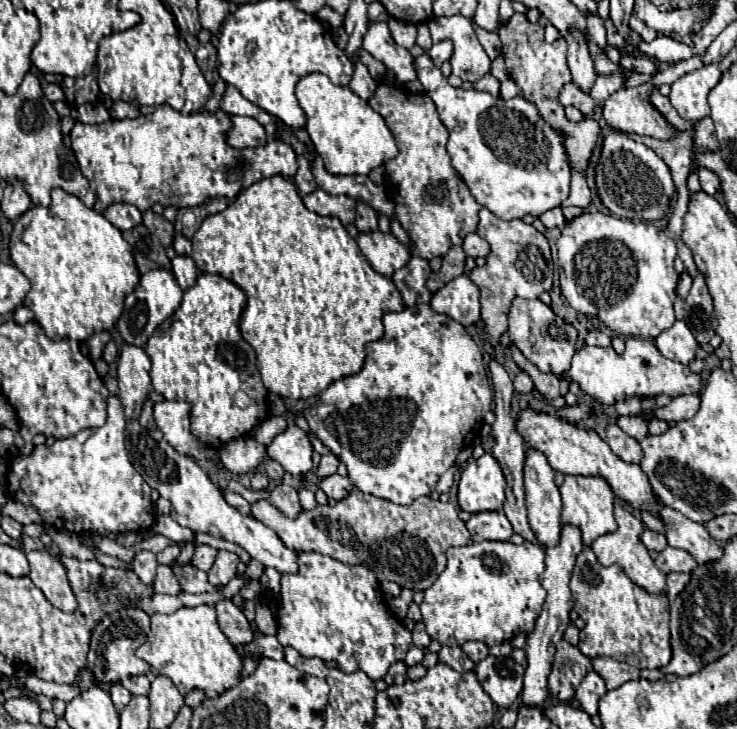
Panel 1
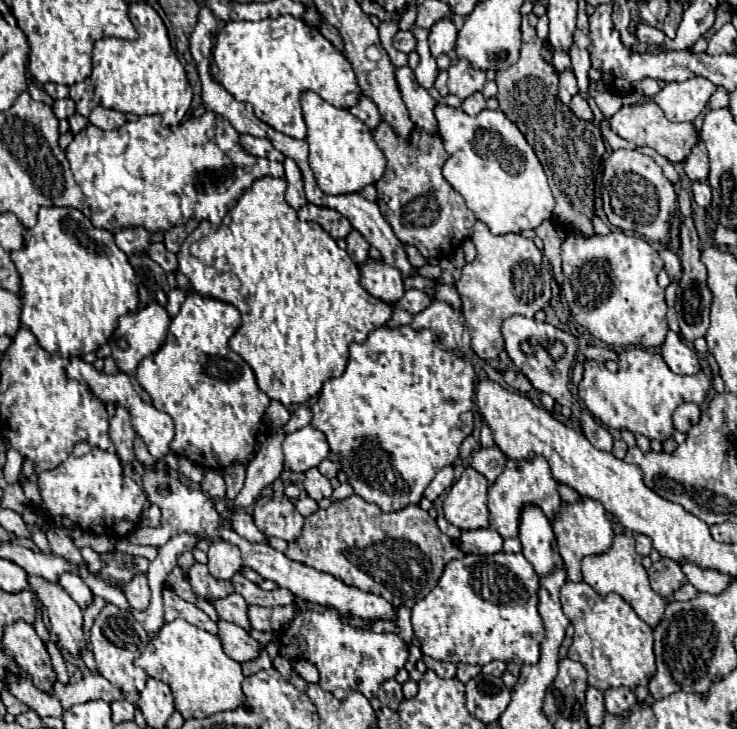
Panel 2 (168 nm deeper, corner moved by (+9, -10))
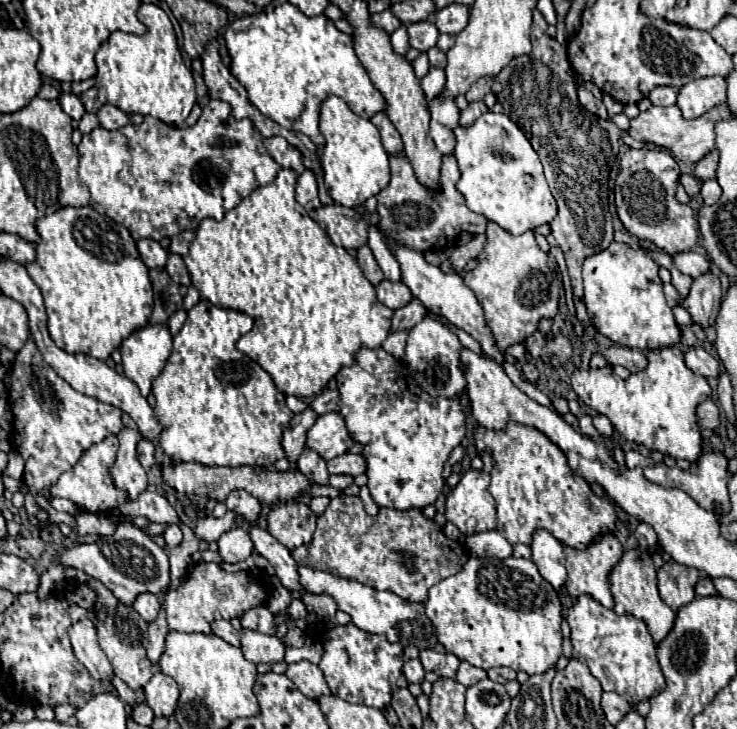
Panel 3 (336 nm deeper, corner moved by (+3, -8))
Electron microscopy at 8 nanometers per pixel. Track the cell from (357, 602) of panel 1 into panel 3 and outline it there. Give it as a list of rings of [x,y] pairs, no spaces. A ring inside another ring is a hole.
[[[354,623],[338,625],[324,633],[324,655],[318,667],[330,685],[332,695],[368,707],[382,709],[392,699],[392,689],[402,675],[402,645],[388,643],[382,635],[372,635],[358,629]]]

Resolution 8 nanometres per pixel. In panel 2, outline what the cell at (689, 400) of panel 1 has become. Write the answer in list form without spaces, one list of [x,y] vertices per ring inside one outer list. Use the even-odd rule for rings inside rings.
[[[682,403],[672,415],[674,427],[682,433],[686,433],[692,425],[696,425],[698,419],[700,419],[700,407],[696,403]]]

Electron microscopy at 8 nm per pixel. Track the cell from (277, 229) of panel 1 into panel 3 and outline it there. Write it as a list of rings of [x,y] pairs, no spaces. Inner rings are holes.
[[[280,169],[280,175],[276,177],[274,183],[266,185],[266,187],[258,187],[254,189],[246,199],[242,199],[242,203],[234,209],[230,209],[222,221],[214,221],[214,219],[204,219],[196,231],[196,237],[190,245],[190,253],[188,257],[190,259],[184,259],[186,267],[188,267],[188,273],[190,273],[190,279],[192,279],[192,285],[200,291],[200,297],[202,299],[208,299],[212,305],[224,305],[224,307],[230,307],[234,311],[240,311],[240,313],[246,313],[250,315],[256,325],[250,333],[246,333],[240,341],[238,341],[238,349],[248,355],[250,359],[254,359],[264,371],[268,371],[276,383],[276,387],[286,393],[286,395],[294,395],[294,397],[314,397],[318,395],[326,385],[328,381],[346,365],[354,365],[354,357],[358,353],[358,349],[376,349],[382,345],[382,341],[386,339],[386,333],[390,331],[390,319],[392,319],[392,311],[384,305],[380,305],[376,301],[376,291],[374,291],[374,285],[364,277],[362,269],[358,267],[358,263],[354,261],[354,257],[344,249],[344,247],[336,247],[330,243],[328,235],[324,233],[324,229],[310,219],[310,215],[306,213],[306,209],[294,199],[294,189],[296,189],[296,179],[298,175],[294,173],[294,169]]]

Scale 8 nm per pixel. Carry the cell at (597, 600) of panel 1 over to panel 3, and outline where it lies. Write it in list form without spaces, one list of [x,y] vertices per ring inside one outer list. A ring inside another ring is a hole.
[[[590,595],[578,597],[566,617],[572,629],[572,657],[588,665],[590,673],[602,683],[604,691],[614,691],[630,703],[652,699],[666,687],[666,679],[656,659],[656,645],[648,633],[648,627],[632,615],[616,615],[602,607]]]

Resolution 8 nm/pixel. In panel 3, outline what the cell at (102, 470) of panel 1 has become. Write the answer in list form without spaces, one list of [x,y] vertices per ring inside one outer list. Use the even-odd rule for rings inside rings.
[[[110,435],[104,441],[92,445],[82,455],[82,459],[74,465],[74,469],[62,473],[60,479],[58,479],[58,483],[50,487],[52,495],[54,497],[70,499],[70,501],[76,503],[78,509],[82,509],[86,513],[94,513],[94,515],[108,513],[114,507],[118,507],[120,503],[126,503],[128,501],[128,495],[112,485],[112,479],[110,479],[110,473],[108,473],[110,467],[114,465],[114,461],[116,461],[116,451],[118,451],[118,437],[116,435]]]

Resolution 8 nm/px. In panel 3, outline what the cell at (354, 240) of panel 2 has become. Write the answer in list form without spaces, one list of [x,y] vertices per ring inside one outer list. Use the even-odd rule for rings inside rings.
[[[364,245],[364,247],[358,249],[358,265],[360,265],[360,269],[366,275],[366,279],[372,285],[378,285],[378,283],[384,281],[384,273],[380,271],[380,267],[378,267],[378,263],[376,263],[376,259],[374,259],[374,255],[372,255],[372,251],[370,251],[368,245]]]

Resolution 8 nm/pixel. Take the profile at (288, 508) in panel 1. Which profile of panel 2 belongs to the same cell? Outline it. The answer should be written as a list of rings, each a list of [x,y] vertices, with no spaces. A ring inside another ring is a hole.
[[[260,497],[254,503],[254,523],[266,537],[294,541],[304,525],[304,517],[294,509],[292,501],[282,497]]]

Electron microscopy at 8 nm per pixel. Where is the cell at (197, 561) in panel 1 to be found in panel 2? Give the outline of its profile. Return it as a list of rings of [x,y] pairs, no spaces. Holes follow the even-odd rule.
[[[194,563],[188,571],[190,585],[198,599],[220,599],[234,593],[230,581],[218,581],[208,573],[208,567],[202,563]]]

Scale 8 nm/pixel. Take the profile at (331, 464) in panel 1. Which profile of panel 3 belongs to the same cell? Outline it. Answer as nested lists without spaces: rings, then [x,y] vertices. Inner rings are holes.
[[[344,453],[344,455],[338,455],[338,457],[328,461],[328,473],[356,477],[356,475],[360,475],[364,471],[366,471],[366,459],[362,455]]]

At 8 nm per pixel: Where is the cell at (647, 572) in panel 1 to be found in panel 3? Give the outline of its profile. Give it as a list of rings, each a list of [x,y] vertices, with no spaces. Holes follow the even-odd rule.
[[[632,549],[632,551],[624,553],[622,561],[610,573],[610,589],[612,589],[614,601],[616,601],[614,611],[618,615],[632,615],[632,617],[644,621],[656,645],[674,627],[676,613],[660,599],[658,587],[656,587],[656,569],[652,565],[652,559],[650,559],[650,555],[644,555],[640,549]]]

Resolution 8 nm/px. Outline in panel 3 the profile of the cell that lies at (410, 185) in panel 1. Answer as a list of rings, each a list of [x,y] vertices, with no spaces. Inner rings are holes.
[[[404,155],[390,157],[390,171],[392,171],[392,179],[388,187],[376,195],[376,201],[378,201],[376,213],[380,217],[380,229],[386,233],[386,237],[394,239],[396,243],[404,247],[412,247],[424,253],[424,251],[440,251],[454,245],[454,241],[458,239],[458,233],[462,231],[470,231],[474,235],[486,231],[488,219],[470,211],[466,207],[464,197],[456,189],[460,171],[458,171],[454,155],[446,155],[442,161],[442,175],[440,175],[442,191],[440,193],[434,193],[418,183],[412,171],[412,165]]]

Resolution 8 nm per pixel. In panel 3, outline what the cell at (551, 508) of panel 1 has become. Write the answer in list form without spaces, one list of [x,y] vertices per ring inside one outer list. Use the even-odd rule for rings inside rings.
[[[540,529],[534,533],[532,541],[532,561],[536,563],[540,575],[558,591],[566,583],[566,559],[564,549],[558,539],[554,539],[548,531]]]

